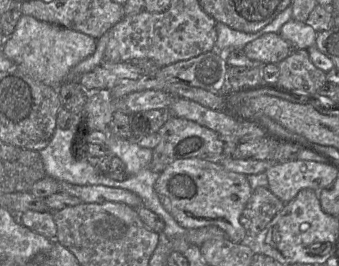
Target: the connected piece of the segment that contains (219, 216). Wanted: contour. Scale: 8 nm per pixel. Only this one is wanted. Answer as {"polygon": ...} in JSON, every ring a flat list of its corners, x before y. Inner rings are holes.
{"polygon":[[184,158,173,161,159,174,155,191,163,207,180,226,186,229,216,226,225,231,229,240,234,243,241,243,246,238,246,231,240,223,240,216,253,189,246,175,227,170,217,159]]}

